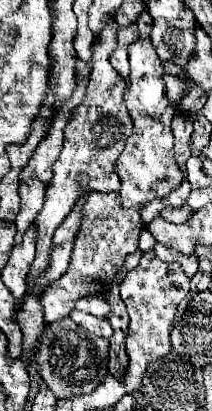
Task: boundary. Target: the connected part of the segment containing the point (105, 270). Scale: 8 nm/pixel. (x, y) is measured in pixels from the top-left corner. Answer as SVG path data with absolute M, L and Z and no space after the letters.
M116 191L110 193L90 193L86 197L86 205L82 209L82 225L76 237L76 245L72 251L72 259L68 265L68 271L54 283L50 283L50 287L44 289L44 297L42 297L42 305L44 305L44 319L46 323L54 323L58 319L64 319L70 315L70 311L74 309L74 303L82 297L82 295L92 295L92 293L106 293L106 289L110 289L110 283L114 281L114 277L118 275L118 271L122 271L124 261L130 253L134 253L138 249L138 237L140 233L146 229L146 223L140 217L144 205L136 205L130 207L130 211L126 207L122 207L120 195Z

